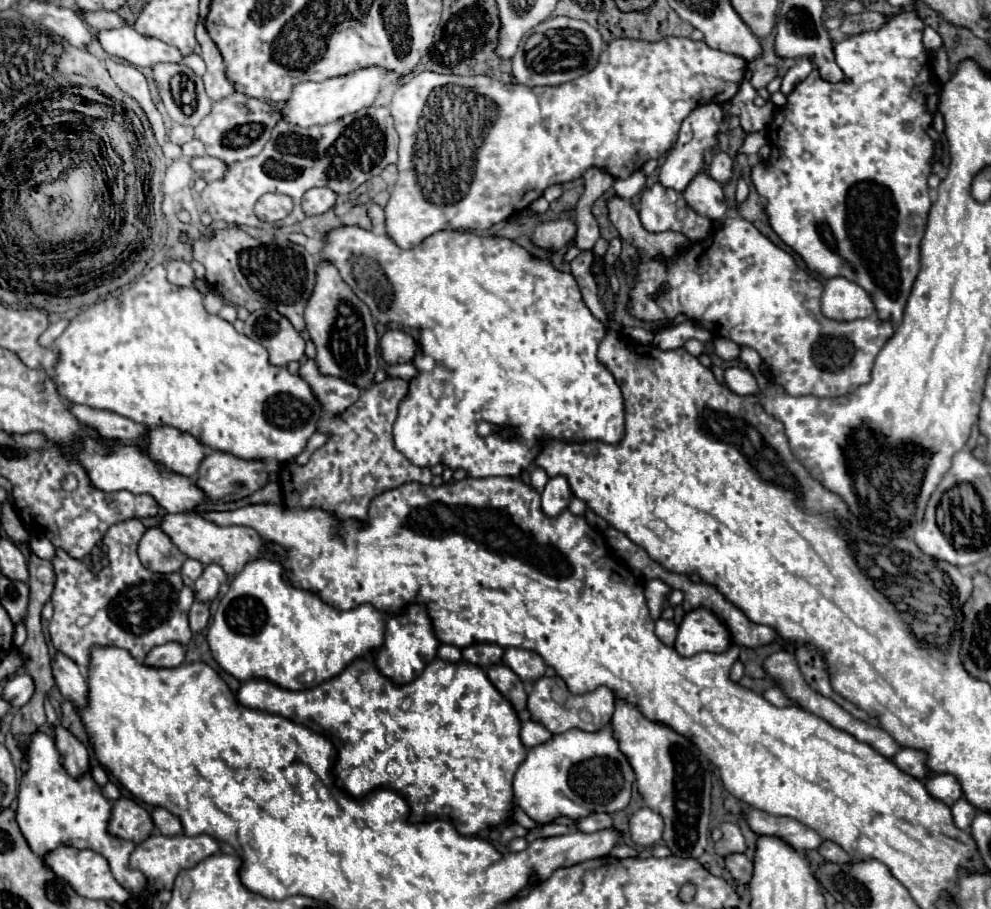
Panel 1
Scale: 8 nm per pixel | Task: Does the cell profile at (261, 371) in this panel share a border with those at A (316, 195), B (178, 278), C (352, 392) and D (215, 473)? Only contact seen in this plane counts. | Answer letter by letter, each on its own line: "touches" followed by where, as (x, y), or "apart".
A: apart
B: touches (183, 286)
C: touches (312, 392)
D: touches (239, 457)

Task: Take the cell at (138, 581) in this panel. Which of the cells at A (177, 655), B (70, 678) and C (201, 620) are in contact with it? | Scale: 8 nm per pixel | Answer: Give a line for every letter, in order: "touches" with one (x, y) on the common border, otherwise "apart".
A: touches (163, 644)
B: touches (71, 658)
C: touches (188, 617)

